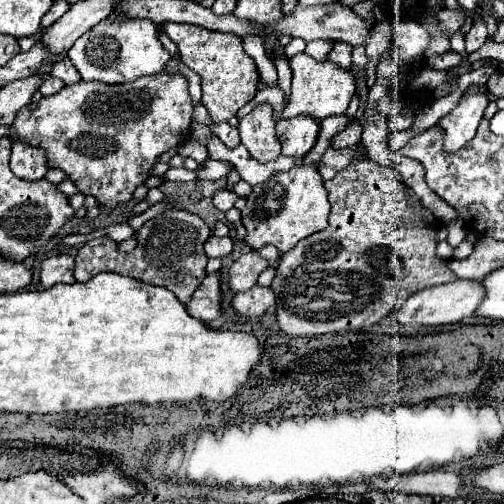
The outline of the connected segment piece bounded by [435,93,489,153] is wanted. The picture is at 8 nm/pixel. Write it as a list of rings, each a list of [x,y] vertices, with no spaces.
[[[465,93],[461,95],[457,107],[453,107],[445,117],[435,123],[443,129],[443,149],[447,153],[459,151],[467,141],[475,137],[487,103],[489,99],[485,95]]]

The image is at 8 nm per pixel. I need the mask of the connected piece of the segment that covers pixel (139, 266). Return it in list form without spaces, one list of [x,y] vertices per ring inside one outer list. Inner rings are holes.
[[[169,209],[153,217],[151,221],[147,221],[139,231],[135,231],[137,247],[131,253],[121,253],[117,249],[117,243],[107,237],[87,241],[75,255],[75,279],[79,283],[85,283],[93,275],[99,275],[105,271],[121,273],[149,285],[167,287],[175,293],[175,297],[181,303],[187,303],[193,291],[205,279],[207,257],[203,253],[203,243],[209,235],[211,235],[211,229],[205,225],[201,217],[191,215],[187,211]]]

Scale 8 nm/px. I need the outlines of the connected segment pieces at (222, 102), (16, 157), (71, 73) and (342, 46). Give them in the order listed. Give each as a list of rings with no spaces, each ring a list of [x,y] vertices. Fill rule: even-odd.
[[[163,23],[159,25],[159,31],[177,45],[181,61],[201,77],[201,103],[207,107],[213,121],[231,119],[245,103],[255,97],[259,87],[259,73],[255,61],[243,51],[241,37],[187,23]]]
[[[15,141],[9,167],[21,179],[29,179],[29,181],[43,179],[43,175],[47,173],[47,155],[43,149]]]
[[[65,57],[63,61],[57,61],[57,65],[53,65],[51,75],[53,75],[53,77],[63,79],[63,81],[65,81],[65,85],[67,85],[67,83],[75,83],[75,81],[79,81],[79,79],[81,79],[81,77],[79,77],[79,73],[77,73],[77,69],[75,69],[75,65],[73,65],[67,57]]]
[[[343,41],[335,43],[333,49],[331,49],[331,53],[327,55],[327,59],[333,61],[333,63],[337,63],[343,69],[349,69],[351,67],[351,45],[347,45]]]

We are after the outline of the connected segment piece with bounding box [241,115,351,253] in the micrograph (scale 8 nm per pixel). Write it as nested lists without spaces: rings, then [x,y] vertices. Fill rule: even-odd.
[[[333,115],[321,121],[321,133],[315,143],[315,147],[307,153],[305,163],[293,167],[287,173],[279,173],[265,181],[263,185],[255,185],[251,195],[247,197],[247,205],[241,211],[241,223],[245,227],[245,243],[253,251],[259,251],[265,245],[275,245],[279,253],[287,253],[295,243],[309,237],[311,233],[323,231],[327,227],[329,217],[329,201],[327,191],[323,187],[323,179],[319,177],[319,171],[315,169],[315,161],[323,155],[325,149],[329,149],[333,135],[347,129],[351,125],[351,119],[347,115]]]

